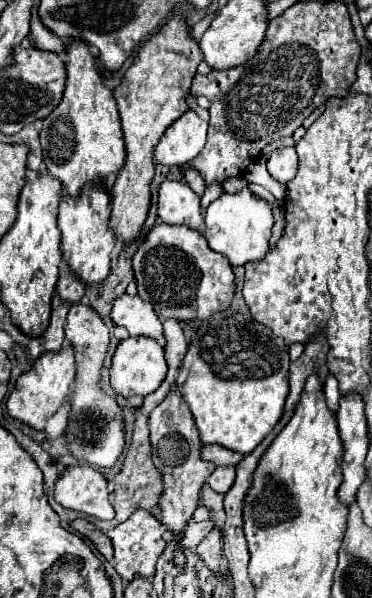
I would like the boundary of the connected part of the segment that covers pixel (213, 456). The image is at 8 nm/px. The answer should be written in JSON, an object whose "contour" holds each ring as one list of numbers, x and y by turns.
{"contour":[[202,445,202,459,214,465,236,465,244,455,222,449,220,445]]}

